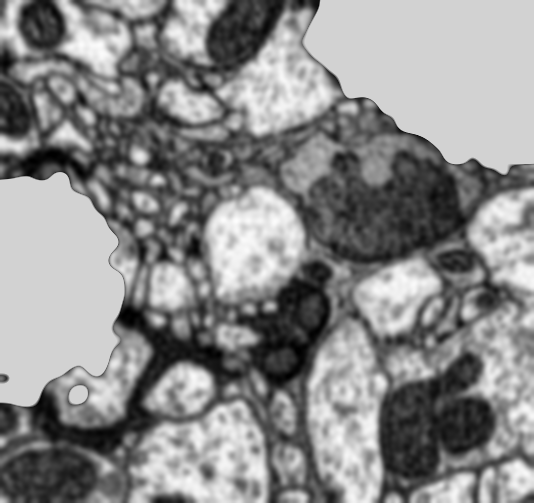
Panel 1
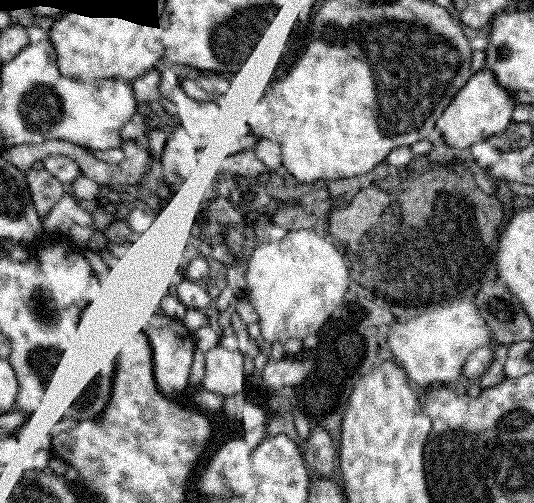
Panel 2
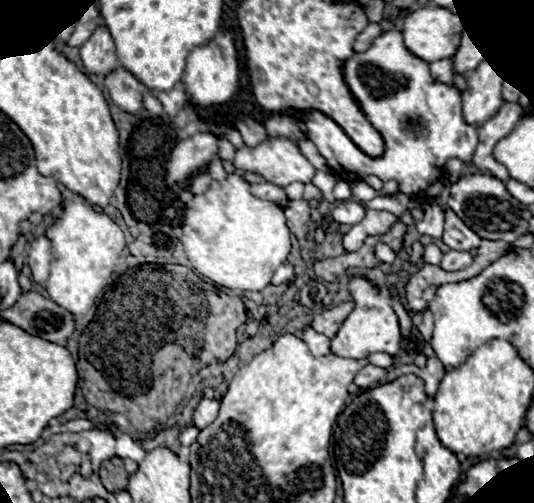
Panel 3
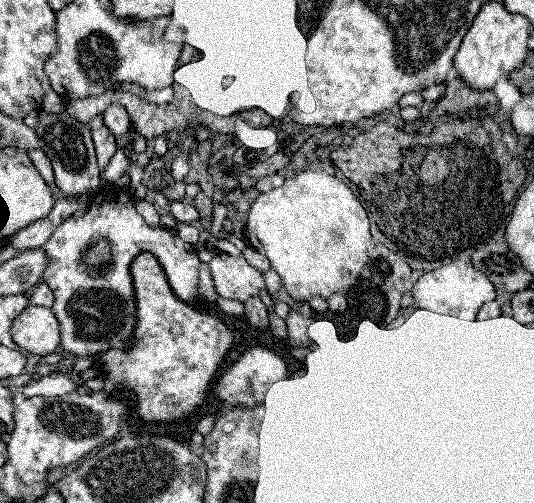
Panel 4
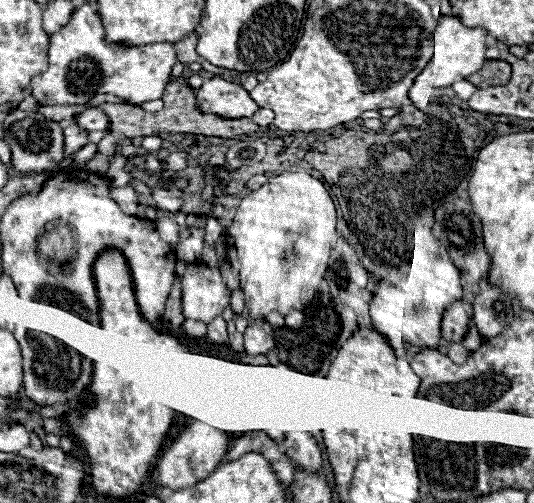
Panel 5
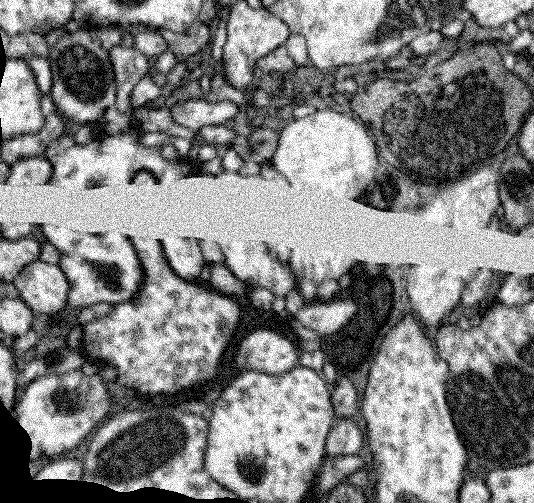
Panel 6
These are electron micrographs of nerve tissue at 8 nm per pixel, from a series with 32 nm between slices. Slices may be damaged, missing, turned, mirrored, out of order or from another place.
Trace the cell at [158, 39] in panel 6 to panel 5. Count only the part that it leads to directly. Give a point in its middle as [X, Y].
[94, 120]

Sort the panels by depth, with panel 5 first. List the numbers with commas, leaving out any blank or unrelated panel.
5, 4, 1, 2, 3, 6

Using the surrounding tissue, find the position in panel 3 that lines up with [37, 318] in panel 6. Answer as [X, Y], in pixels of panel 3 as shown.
[422, 1]

